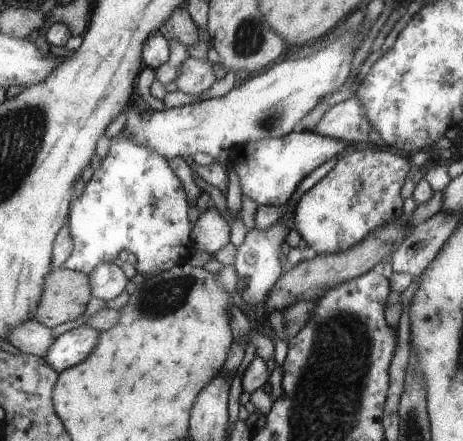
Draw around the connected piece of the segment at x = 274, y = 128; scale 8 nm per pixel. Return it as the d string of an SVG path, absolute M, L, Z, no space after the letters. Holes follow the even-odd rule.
M364 20L353 30L346 30L338 40L316 52L316 54L295 61L284 60L282 58L260 73L250 76L248 80L238 82L225 96L214 97L210 100L181 107L165 107L161 111L152 110L151 108L147 111L139 111L133 106L128 109L126 114L127 120L123 132L137 146L148 146L152 151L156 151L158 154L162 154L162 156L169 159L175 156L182 156L186 160L195 153L206 153L212 156L214 160L217 160L219 152L226 150L226 148L230 149L232 147L236 149L238 146L250 141L283 137L289 132L296 130L301 123L301 119L318 102L328 99L346 82L350 74L350 66L352 66L350 63L352 62L354 51L362 45L369 32L369 30L360 32L360 26L363 22ZM356 34L365 34L364 40L360 42L360 38Z

